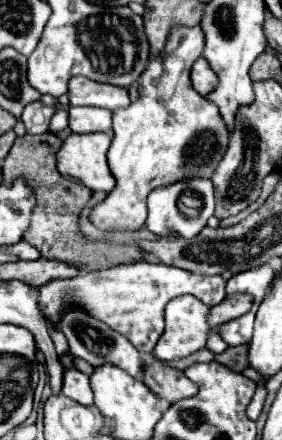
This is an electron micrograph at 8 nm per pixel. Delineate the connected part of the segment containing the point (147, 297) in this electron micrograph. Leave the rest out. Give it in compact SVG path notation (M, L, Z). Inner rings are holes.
M123 263L99 271L89 271L73 279L53 279L39 287L39 309L45 319L59 325L61 317L77 307L87 315L107 323L111 329L125 335L141 353L151 353L163 335L165 305L179 295L195 295L205 305L221 303L225 297L225 279L221 275L197 275L163 263Z

